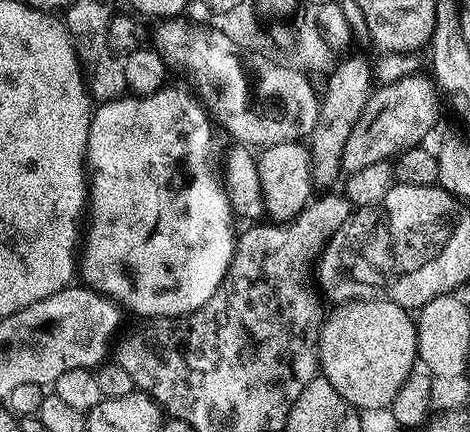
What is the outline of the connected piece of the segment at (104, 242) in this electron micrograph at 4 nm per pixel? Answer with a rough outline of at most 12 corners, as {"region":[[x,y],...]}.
{"region":[[183,93],[92,112],[81,277],[143,319],[237,234]]}

